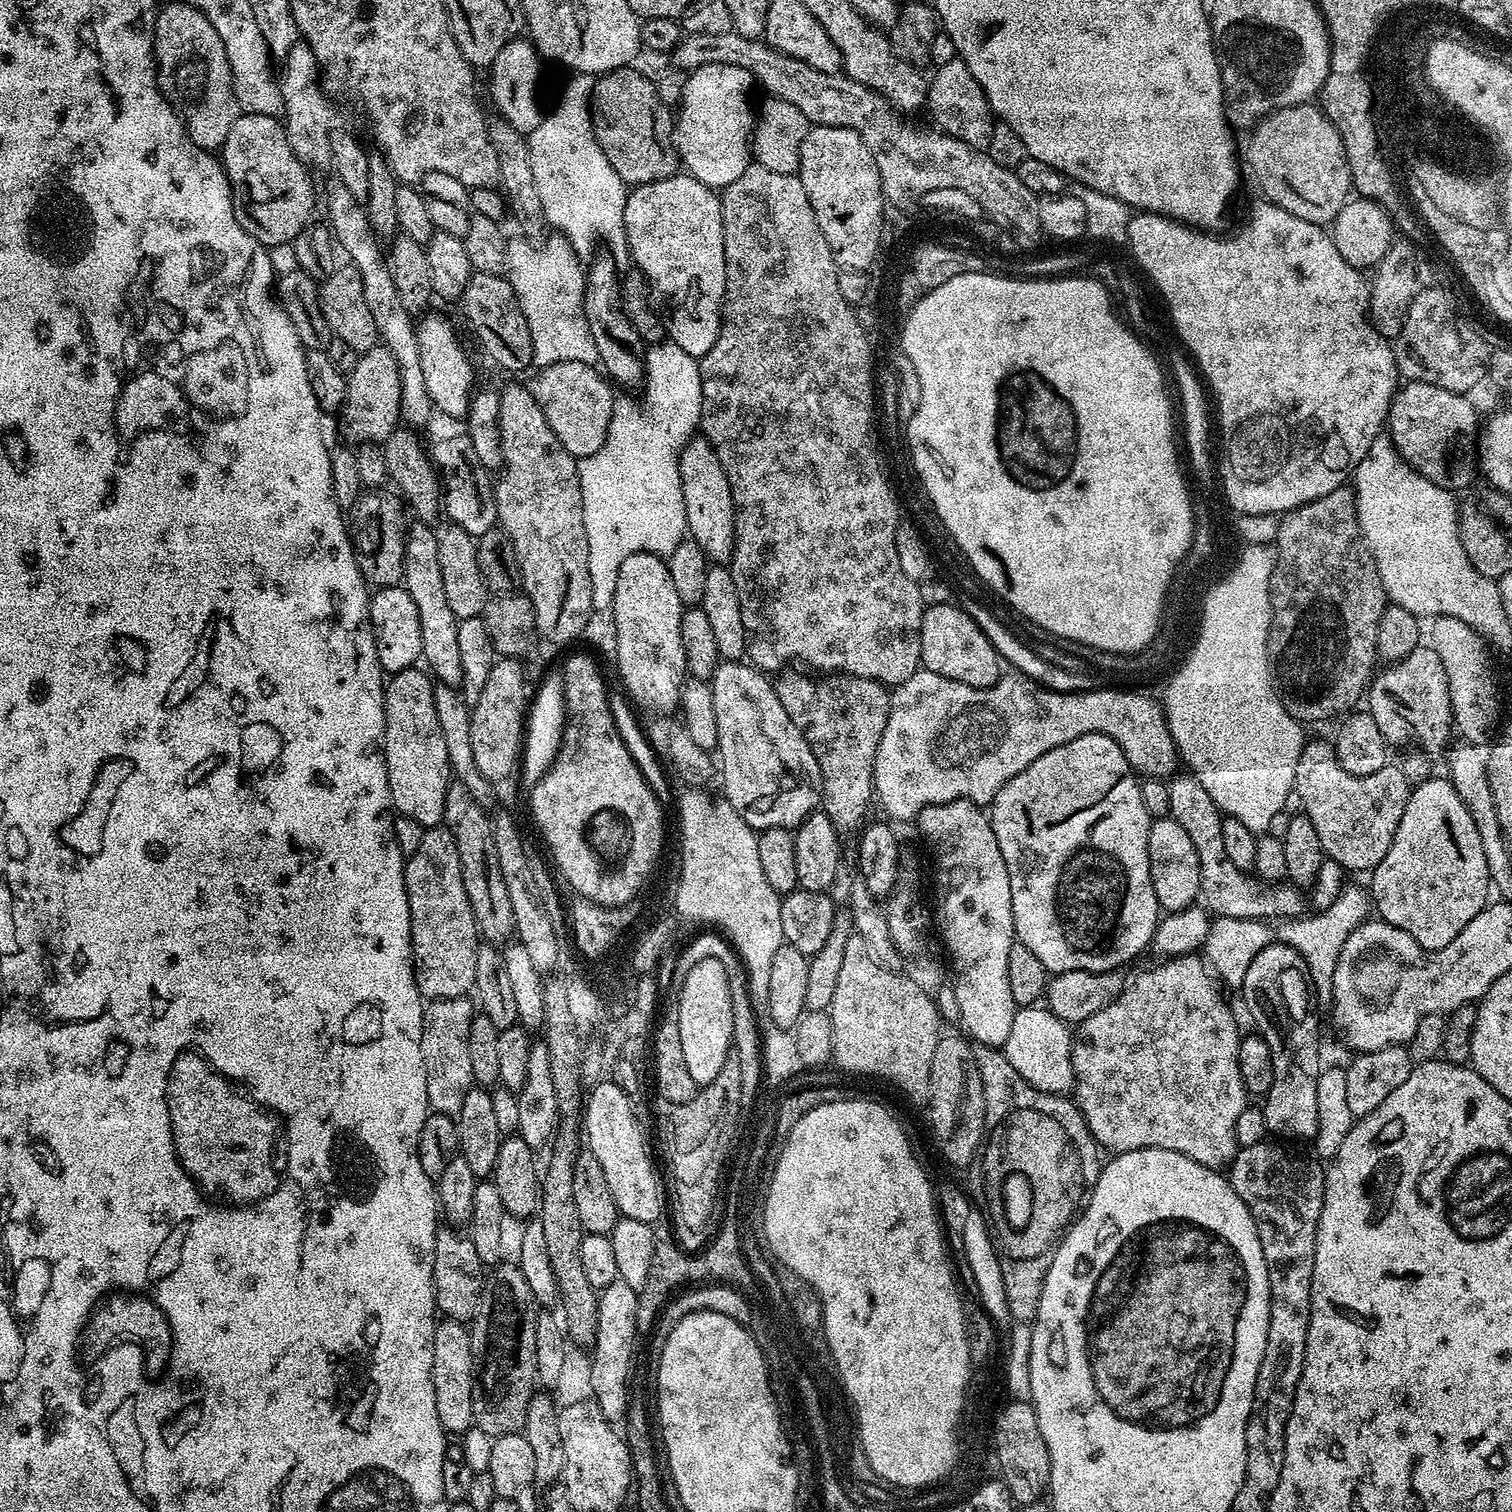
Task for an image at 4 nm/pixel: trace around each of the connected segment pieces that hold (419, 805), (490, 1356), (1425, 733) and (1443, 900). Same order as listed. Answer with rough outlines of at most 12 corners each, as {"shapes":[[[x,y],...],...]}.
{"shapes":[[[423,667],[384,686],[392,808],[444,824],[453,783]],[[515,1263],[487,1273],[474,1317],[474,1424],[523,1429],[538,1305]],[[1431,646],[1375,673],[1367,711],[1389,745],[1436,758],[1454,728]],[[1451,780],[1409,791],[1375,915],[1431,952],[1490,900]]]}

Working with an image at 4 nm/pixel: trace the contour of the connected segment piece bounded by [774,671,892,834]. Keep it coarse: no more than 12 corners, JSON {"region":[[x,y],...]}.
{"region":[[777,675],[837,832],[865,823],[889,689]]}

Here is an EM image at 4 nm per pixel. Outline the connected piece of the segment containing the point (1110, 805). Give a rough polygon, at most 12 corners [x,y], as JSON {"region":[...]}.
{"region":[[1104,732],[1030,762],[990,819],[1016,940],[1123,969],[1162,919],[1153,817]]}

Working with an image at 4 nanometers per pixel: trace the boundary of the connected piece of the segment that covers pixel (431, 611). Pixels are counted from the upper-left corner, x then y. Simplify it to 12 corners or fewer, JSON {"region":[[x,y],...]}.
{"region":[[407,525],[402,586],[418,606],[422,660],[459,689],[460,621],[446,599],[438,538]]}

